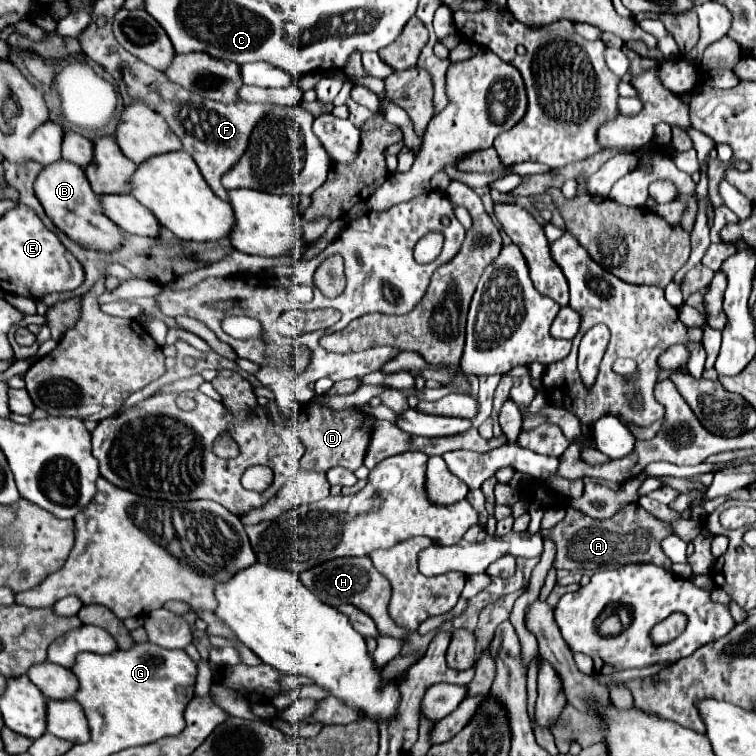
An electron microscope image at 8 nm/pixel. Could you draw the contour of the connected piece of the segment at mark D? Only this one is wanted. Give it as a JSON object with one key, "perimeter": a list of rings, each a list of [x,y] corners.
{"perimeter":[[[308,401],[296,419],[298,435],[306,447],[306,453],[300,465],[304,469],[314,469],[322,473],[326,473],[336,465],[356,471],[364,463],[368,445],[372,441],[372,427],[368,425],[368,419],[376,419],[376,417],[364,413],[360,407],[348,407],[348,409],[336,411],[318,401]]]}

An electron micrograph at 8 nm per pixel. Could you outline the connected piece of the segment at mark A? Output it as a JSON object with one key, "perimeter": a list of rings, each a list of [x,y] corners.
{"perimeter":[[[636,503],[624,505],[610,519],[592,519],[578,509],[568,507],[566,517],[552,529],[544,531],[544,537],[552,537],[556,543],[556,559],[554,567],[558,569],[600,569],[610,565],[626,565],[626,563],[652,563],[666,571],[670,571],[672,561],[660,551],[660,541],[668,537],[670,525],[658,521],[654,515],[644,511]]]}

